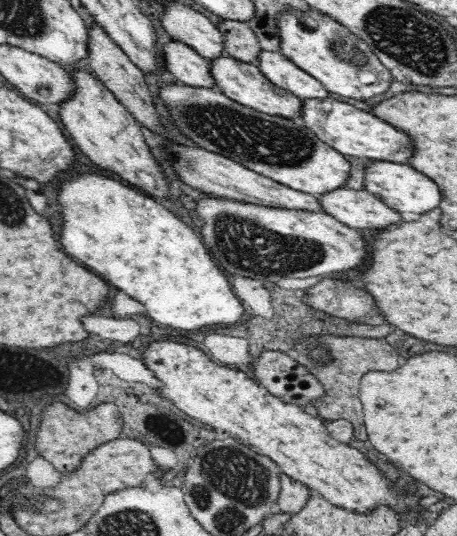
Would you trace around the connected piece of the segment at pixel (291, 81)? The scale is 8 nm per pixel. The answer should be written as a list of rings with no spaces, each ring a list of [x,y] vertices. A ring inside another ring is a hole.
[[[262,50],[256,65],[275,86],[289,90],[301,99],[329,96],[330,92],[321,82],[277,51]]]

